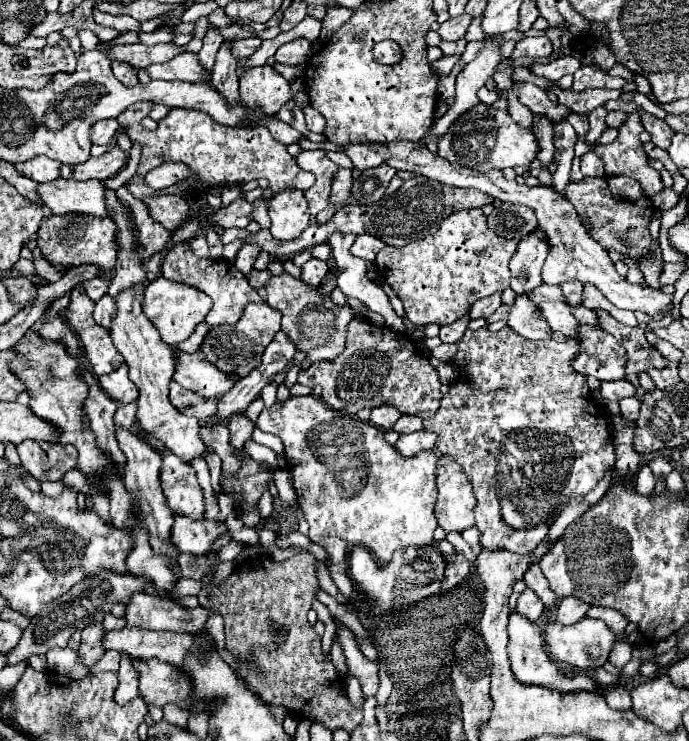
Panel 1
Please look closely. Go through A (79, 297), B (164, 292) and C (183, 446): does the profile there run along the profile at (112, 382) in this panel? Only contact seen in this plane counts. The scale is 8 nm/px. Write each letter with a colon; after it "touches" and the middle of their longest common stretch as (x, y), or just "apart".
A: touches (111, 371)
B: apart
C: touches (132, 381)

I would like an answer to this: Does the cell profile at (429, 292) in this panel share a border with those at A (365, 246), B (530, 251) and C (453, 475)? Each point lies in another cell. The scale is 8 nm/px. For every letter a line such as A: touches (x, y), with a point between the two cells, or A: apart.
A: touches (378, 252)
B: touches (509, 261)
C: apart

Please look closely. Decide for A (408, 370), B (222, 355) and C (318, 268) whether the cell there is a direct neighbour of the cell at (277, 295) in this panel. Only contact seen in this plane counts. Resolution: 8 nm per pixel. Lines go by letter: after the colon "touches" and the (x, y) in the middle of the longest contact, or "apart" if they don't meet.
A: touches (343, 347)
B: touches (278, 311)
C: touches (307, 283)

